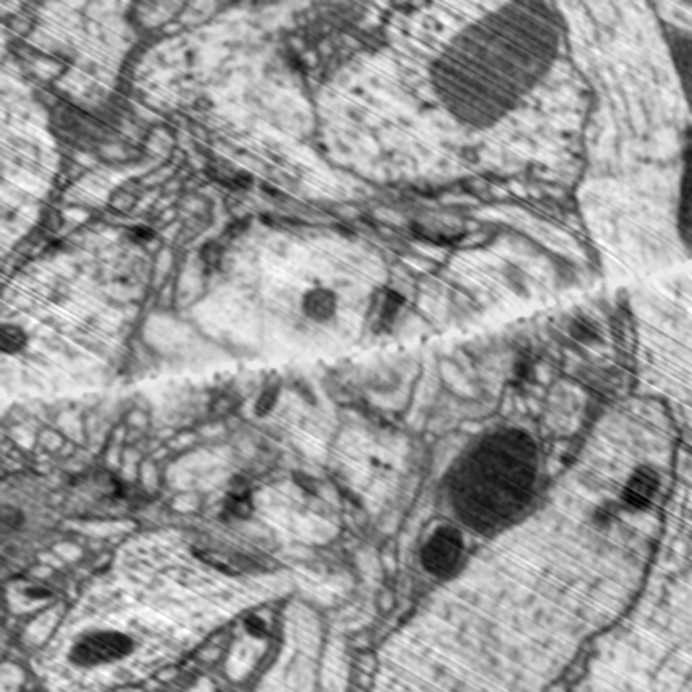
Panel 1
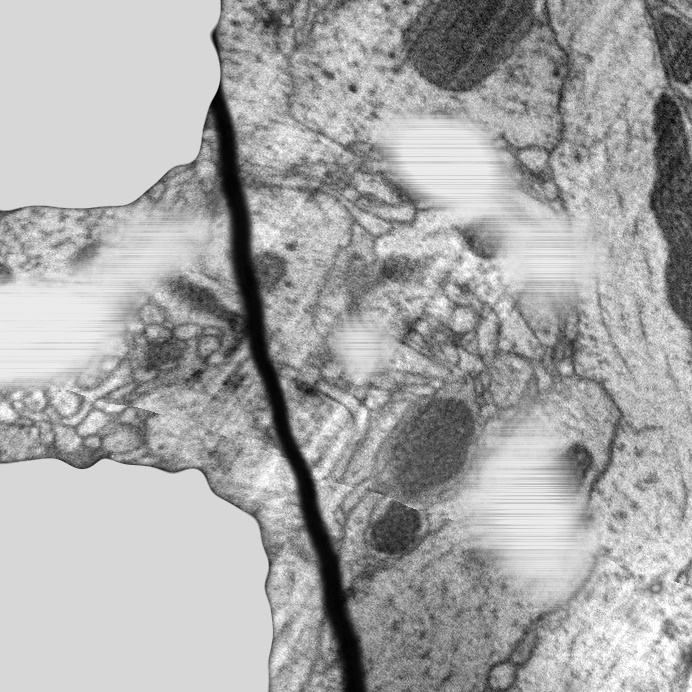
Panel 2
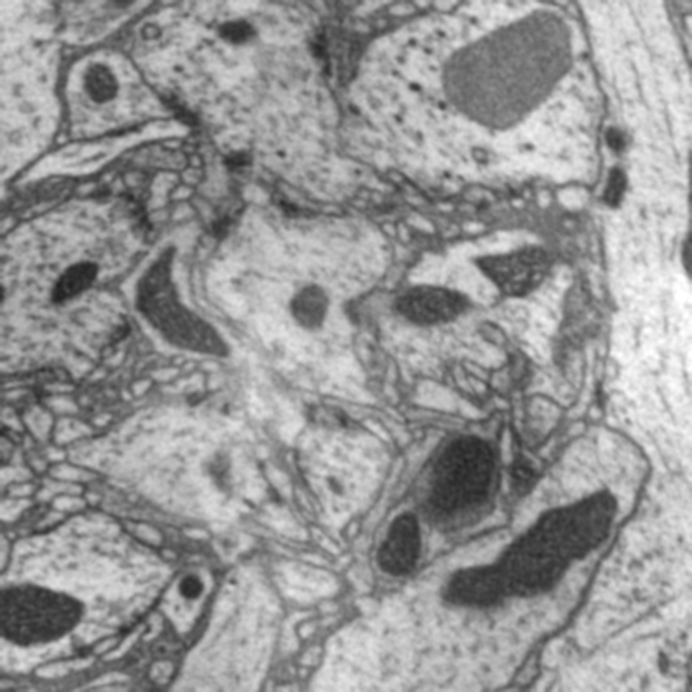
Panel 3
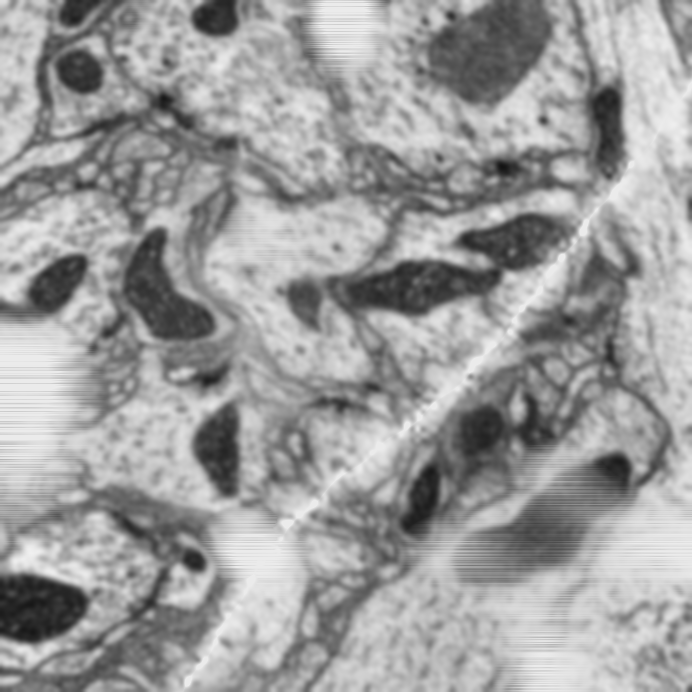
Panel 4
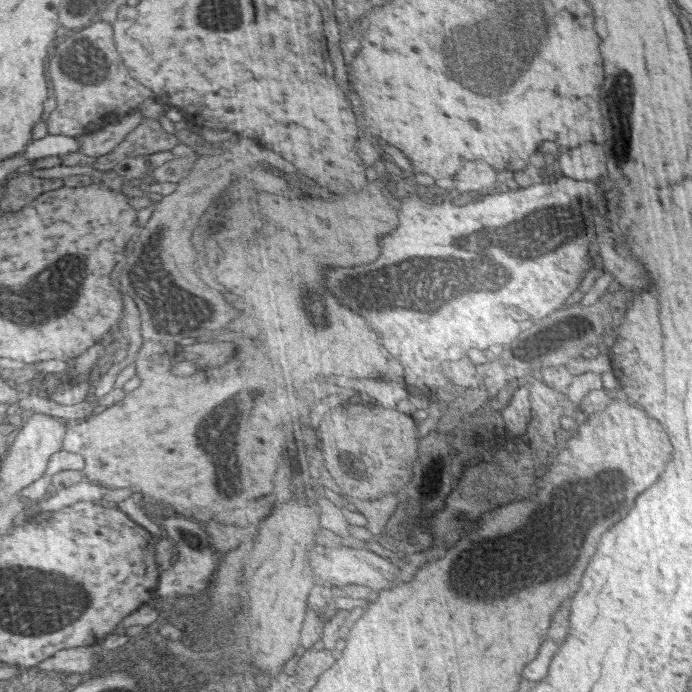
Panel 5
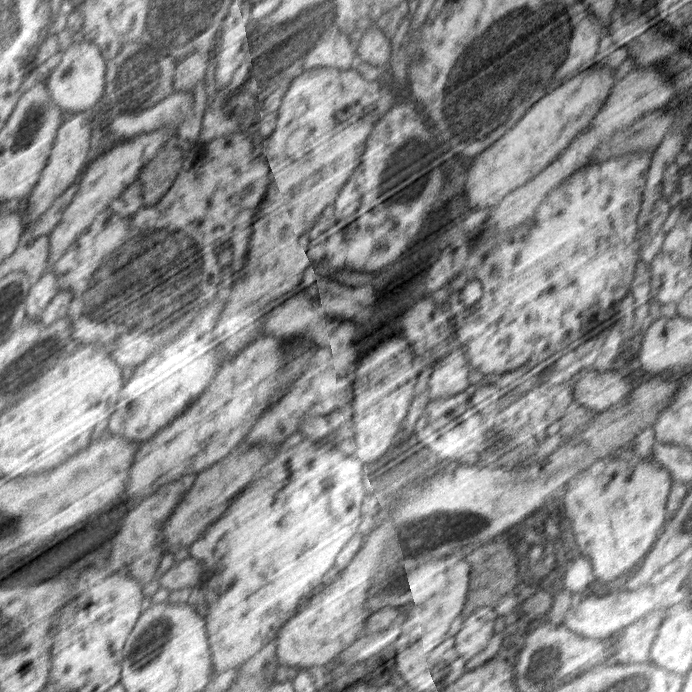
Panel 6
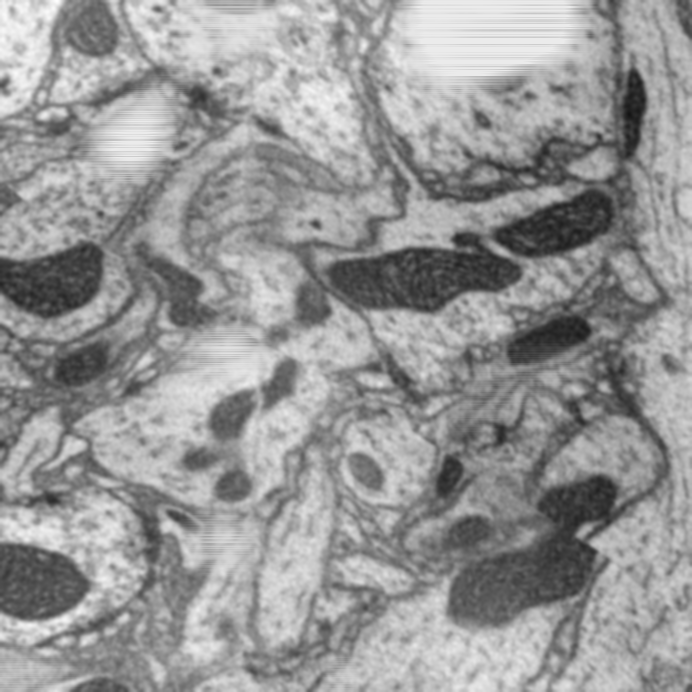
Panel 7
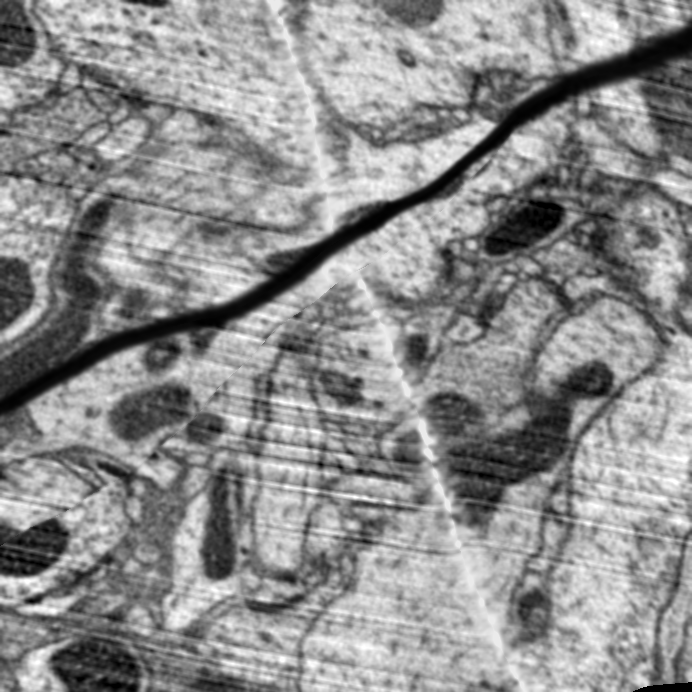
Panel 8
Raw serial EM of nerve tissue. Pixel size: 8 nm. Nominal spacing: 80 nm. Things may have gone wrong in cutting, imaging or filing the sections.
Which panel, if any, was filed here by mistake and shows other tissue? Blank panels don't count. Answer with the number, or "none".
6

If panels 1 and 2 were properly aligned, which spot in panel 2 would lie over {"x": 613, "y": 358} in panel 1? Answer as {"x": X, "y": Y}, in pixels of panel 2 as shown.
{"x": 550, "y": 330}

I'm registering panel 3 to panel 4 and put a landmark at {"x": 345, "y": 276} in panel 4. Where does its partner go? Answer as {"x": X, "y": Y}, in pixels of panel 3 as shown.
{"x": 354, "y": 296}

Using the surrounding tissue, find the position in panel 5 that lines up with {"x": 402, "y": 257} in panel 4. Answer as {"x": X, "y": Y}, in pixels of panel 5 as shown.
{"x": 408, "y": 250}

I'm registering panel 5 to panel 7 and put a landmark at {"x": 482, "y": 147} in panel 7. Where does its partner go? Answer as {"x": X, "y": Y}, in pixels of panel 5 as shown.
{"x": 478, "y": 152}

